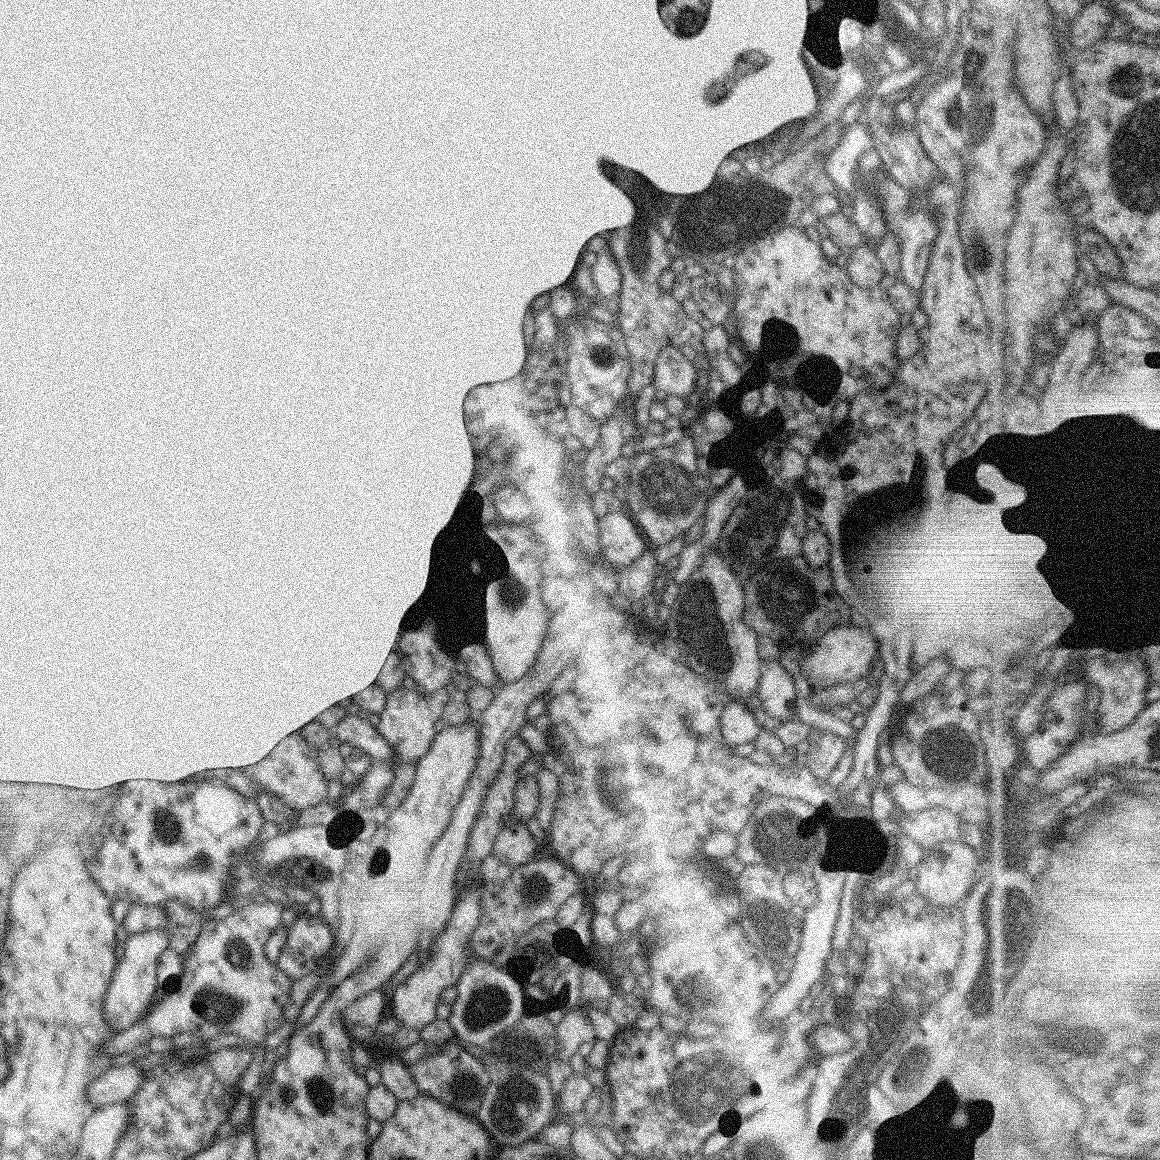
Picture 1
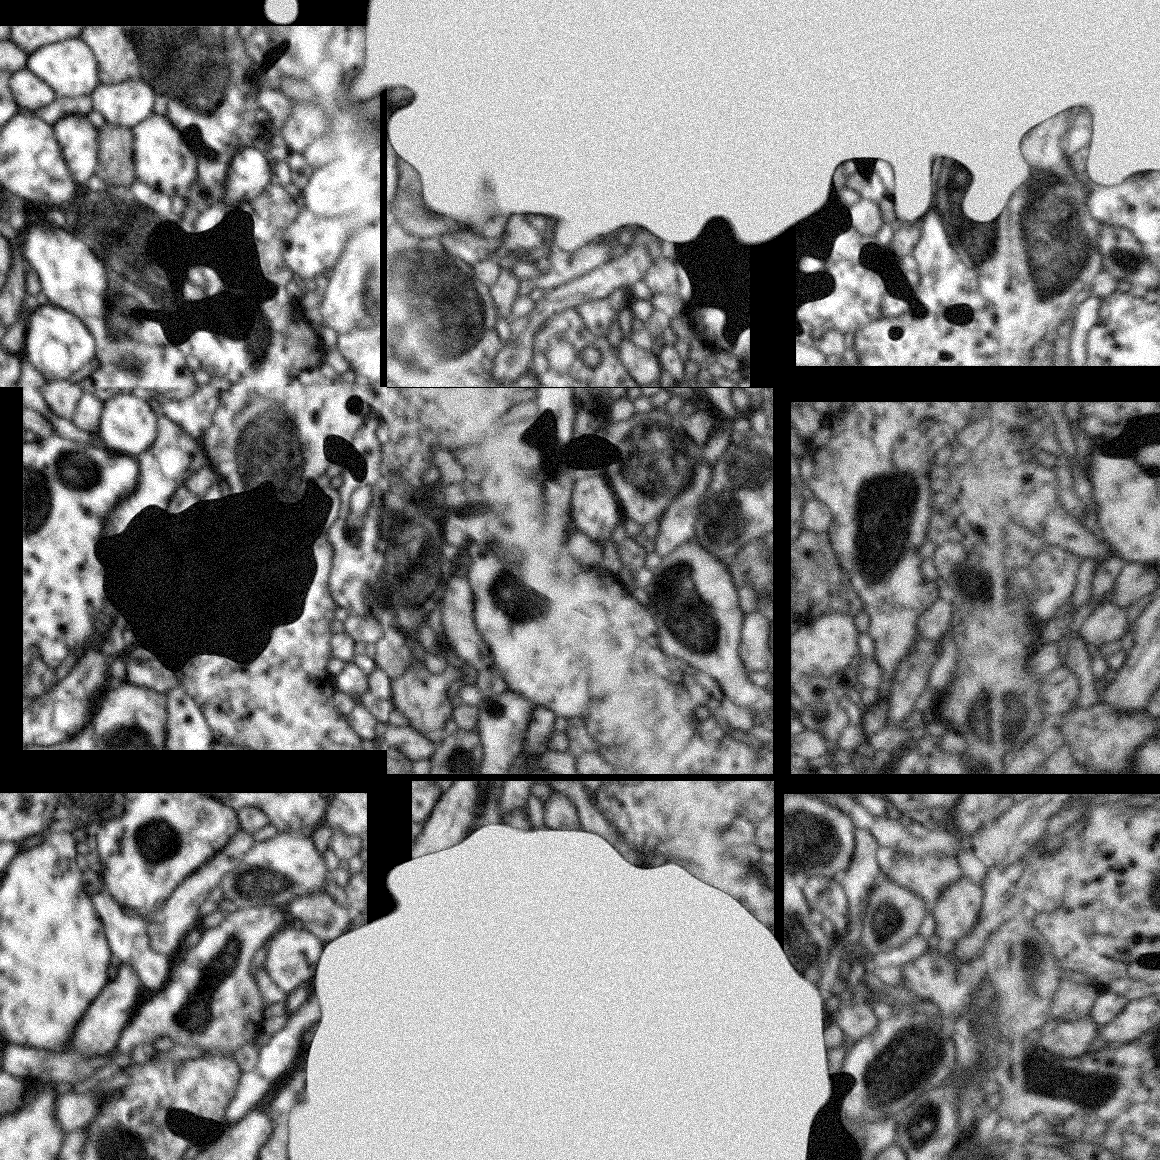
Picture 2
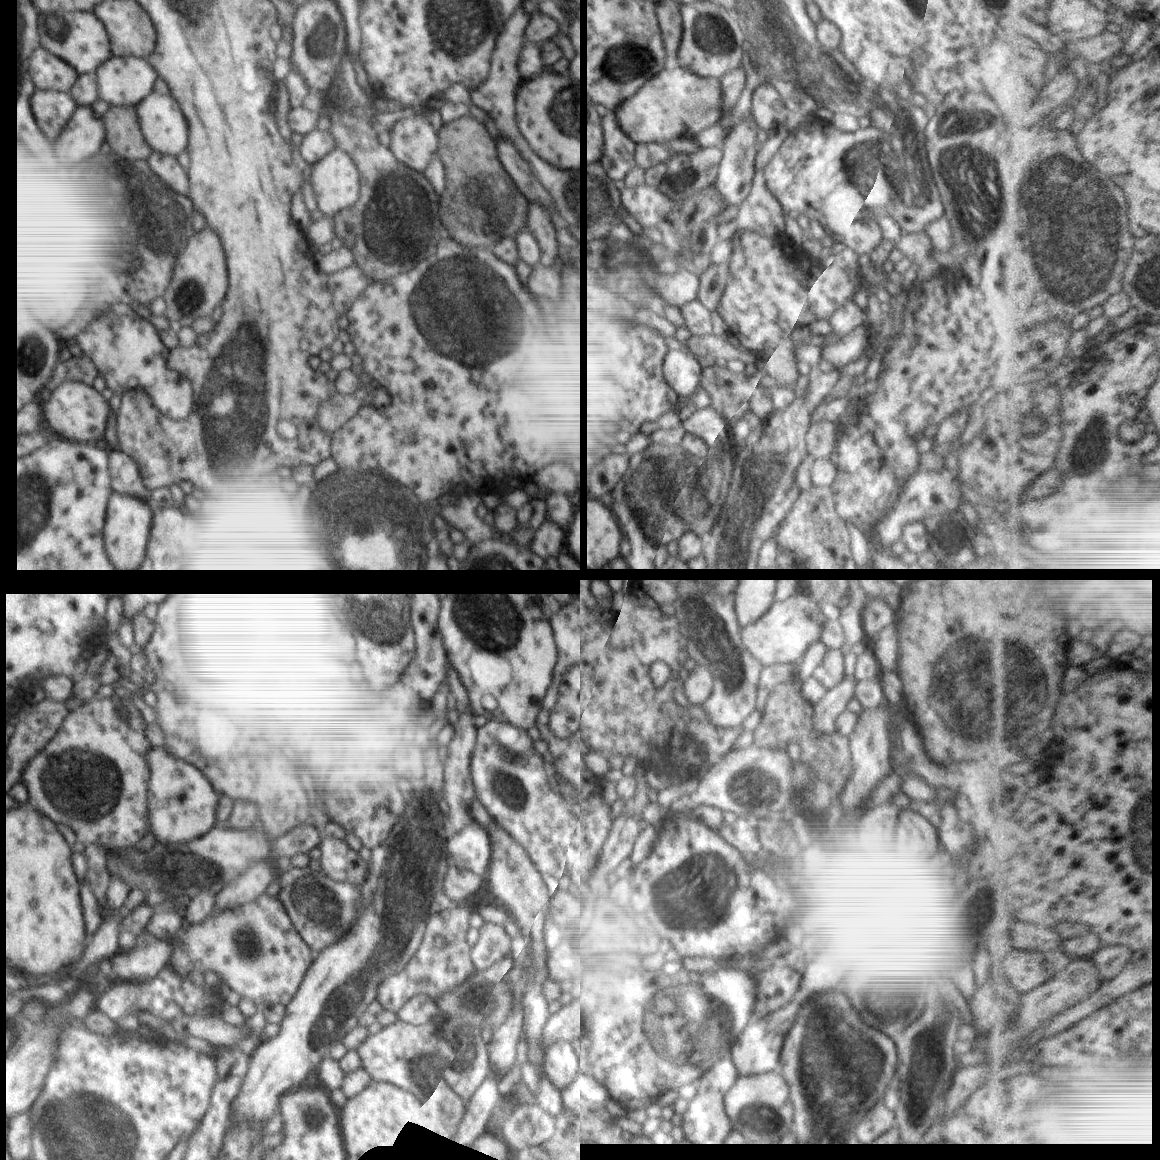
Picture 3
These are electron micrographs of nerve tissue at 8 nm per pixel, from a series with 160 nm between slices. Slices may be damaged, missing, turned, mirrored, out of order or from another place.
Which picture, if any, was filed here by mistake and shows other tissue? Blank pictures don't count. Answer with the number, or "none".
none

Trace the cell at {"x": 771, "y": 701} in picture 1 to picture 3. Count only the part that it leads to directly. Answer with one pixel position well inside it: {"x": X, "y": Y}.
{"x": 756, "y": 592}

